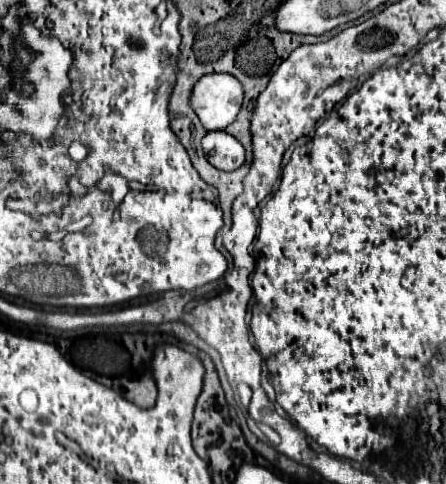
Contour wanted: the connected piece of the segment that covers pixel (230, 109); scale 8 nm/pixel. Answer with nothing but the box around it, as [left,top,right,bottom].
[190,74,242,130]

